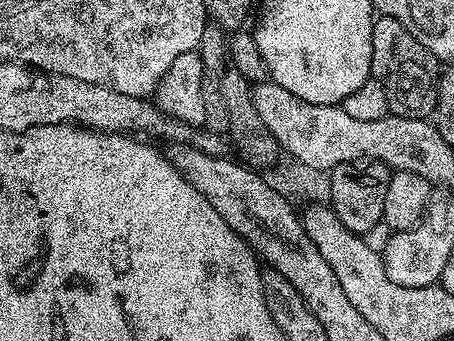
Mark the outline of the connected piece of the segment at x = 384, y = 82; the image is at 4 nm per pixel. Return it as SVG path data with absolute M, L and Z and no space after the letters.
M377 16L372 23L372 75L371 80L380 87L380 96L387 112L393 117L406 119L427 118L434 109L434 73L428 70L430 64L424 48L408 36L406 27L398 19Z

